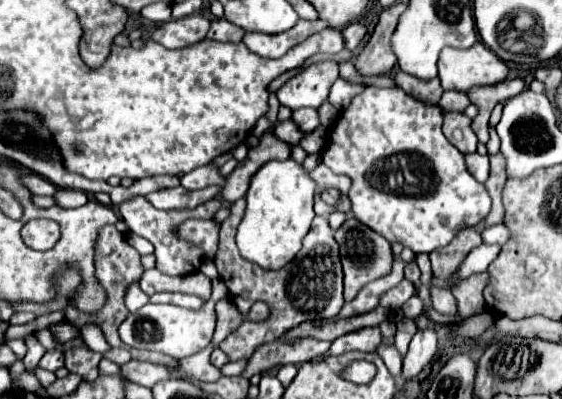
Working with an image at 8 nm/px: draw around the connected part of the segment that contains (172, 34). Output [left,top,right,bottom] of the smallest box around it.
[151,16,209,48]

